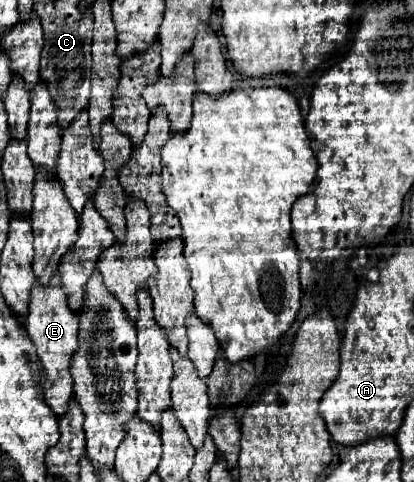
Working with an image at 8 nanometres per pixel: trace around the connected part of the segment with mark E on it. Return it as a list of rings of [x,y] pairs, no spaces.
[[[59,273],[51,277],[49,287],[41,287],[39,283],[33,285],[25,329],[27,329],[29,339],[37,347],[37,359],[41,361],[41,365],[45,369],[43,377],[39,377],[39,385],[43,389],[45,403],[59,417],[59,415],[63,415],[63,411],[67,411],[67,403],[71,401],[71,395],[73,395],[73,379],[71,379],[69,367],[71,367],[71,355],[75,355],[75,351],[79,349],[79,341],[77,341],[79,317],[67,305],[67,297],[63,293]]]

